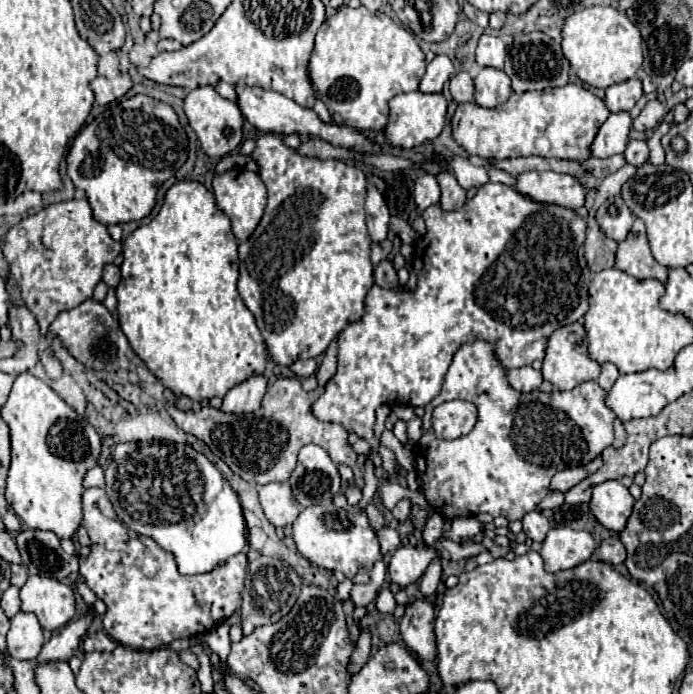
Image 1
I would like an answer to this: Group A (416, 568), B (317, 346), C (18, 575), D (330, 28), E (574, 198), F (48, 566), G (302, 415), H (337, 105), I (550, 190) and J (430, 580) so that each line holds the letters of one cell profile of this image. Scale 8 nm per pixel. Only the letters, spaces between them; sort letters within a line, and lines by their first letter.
A
B
C
D H
E I
F
G
J

